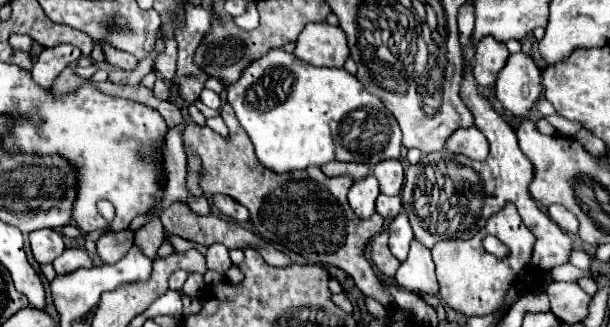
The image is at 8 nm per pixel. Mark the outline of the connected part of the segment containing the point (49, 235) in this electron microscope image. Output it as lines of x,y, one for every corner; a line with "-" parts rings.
40,229
30,233
30,247
34,253
34,259
42,263
52,263
64,249
64,239
58,231
54,229

